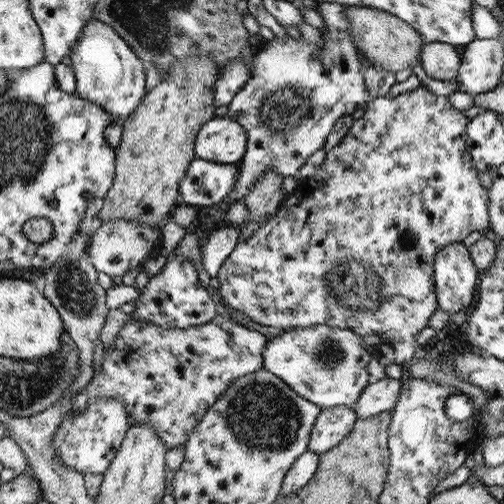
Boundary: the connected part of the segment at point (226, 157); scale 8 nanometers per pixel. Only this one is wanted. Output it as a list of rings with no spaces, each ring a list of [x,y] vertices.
[[[216,117],[200,127],[195,158],[220,164],[239,163],[247,150],[247,131],[239,121]]]

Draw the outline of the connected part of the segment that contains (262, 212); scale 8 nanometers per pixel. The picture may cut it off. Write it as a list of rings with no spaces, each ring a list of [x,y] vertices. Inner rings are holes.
[[[269,170],[251,188],[244,203],[249,212],[248,221],[266,219],[277,213],[281,202],[286,198],[283,195],[283,177],[275,170]]]

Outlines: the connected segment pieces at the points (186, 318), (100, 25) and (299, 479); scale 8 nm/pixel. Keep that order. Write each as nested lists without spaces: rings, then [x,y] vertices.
[[[171,256],[160,274],[156,274],[141,290],[135,300],[136,310],[130,314],[133,320],[143,320],[160,328],[188,328],[210,323],[216,316],[216,302],[210,298],[204,286],[200,286],[194,264],[184,256]]]
[[[95,17],[84,27],[83,34],[69,57],[75,72],[75,93],[84,100],[100,105],[113,115],[126,118],[145,97],[146,76],[144,66],[140,64],[143,60],[114,28]]]
[[[307,450],[295,460],[294,466],[287,472],[279,492],[280,498],[287,496],[287,494],[293,494],[311,482],[319,467],[319,456],[320,454]]]

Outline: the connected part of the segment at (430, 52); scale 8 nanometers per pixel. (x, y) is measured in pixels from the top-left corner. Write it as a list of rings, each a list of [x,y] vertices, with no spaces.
[[[430,42],[424,45],[420,59],[424,72],[436,80],[454,80],[459,75],[460,54],[453,44]]]

